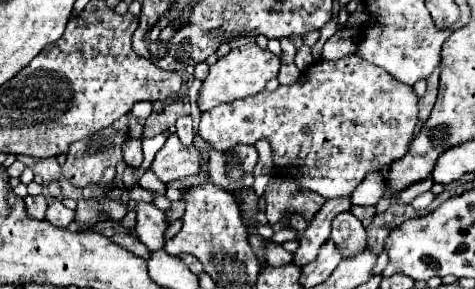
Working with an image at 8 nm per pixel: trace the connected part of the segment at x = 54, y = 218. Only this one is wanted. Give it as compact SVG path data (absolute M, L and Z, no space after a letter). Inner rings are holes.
M54 200L48 204L48 212L46 212L46 220L58 228L66 228L72 220L74 220L74 210L66 208L60 200Z

